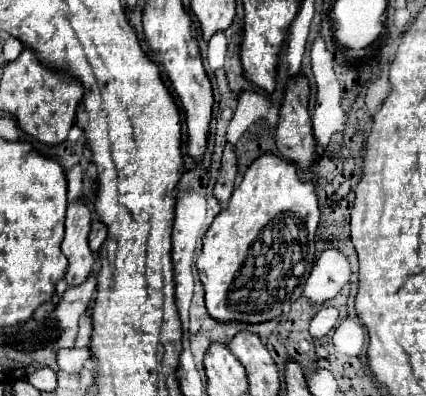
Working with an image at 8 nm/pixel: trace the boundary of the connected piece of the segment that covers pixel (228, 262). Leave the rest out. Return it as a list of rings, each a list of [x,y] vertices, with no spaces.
[[[264,154],[260,156],[244,174],[240,186],[234,190],[228,206],[214,218],[214,222],[210,224],[208,232],[204,234],[204,240],[202,240],[202,254],[198,256],[196,260],[196,268],[198,268],[198,278],[204,286],[204,292],[206,292],[206,310],[208,314],[218,320],[218,322],[244,322],[244,324],[258,324],[258,322],[268,322],[272,320],[274,316],[280,316],[282,314],[282,304],[284,300],[288,302],[294,302],[300,298],[302,294],[302,286],[306,282],[306,278],[310,276],[310,270],[312,270],[312,264],[314,264],[314,254],[316,254],[316,240],[314,240],[314,234],[316,234],[316,228],[318,228],[318,218],[320,218],[320,210],[318,210],[318,200],[316,200],[316,190],[314,190],[314,184],[312,182],[302,182],[298,178],[298,172],[296,172],[296,166],[286,162],[284,158],[278,158],[274,154]]]

